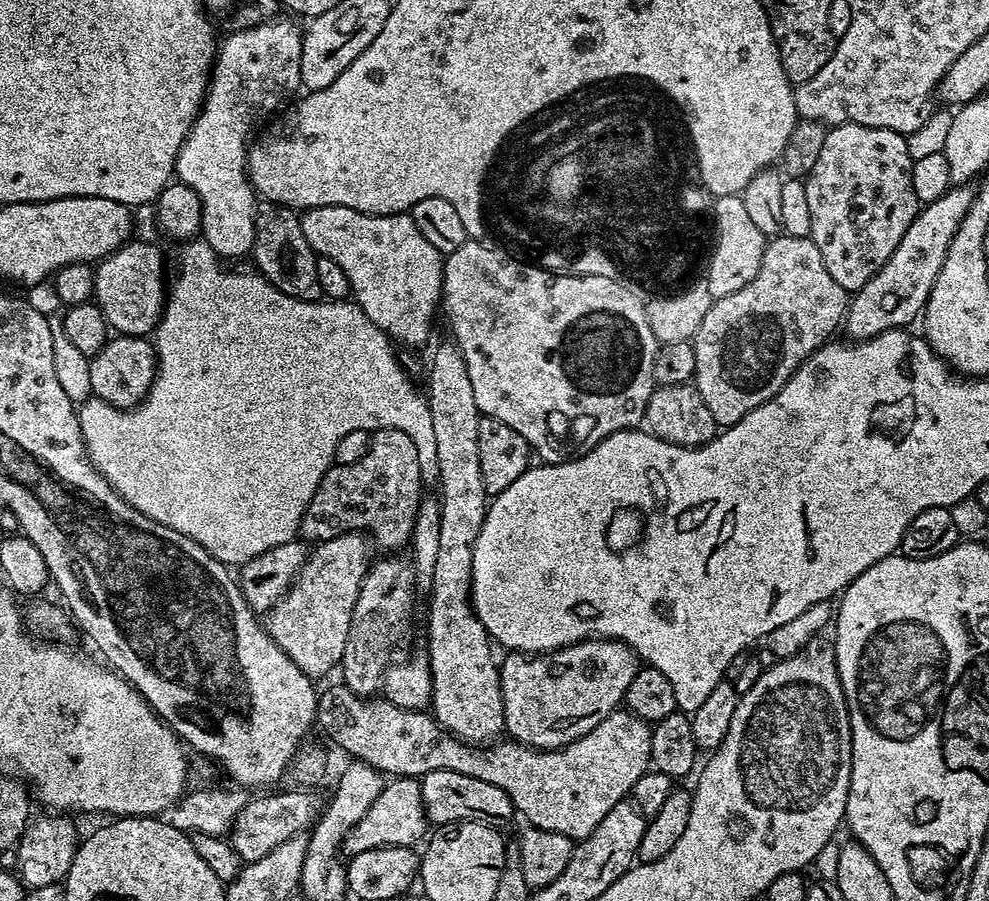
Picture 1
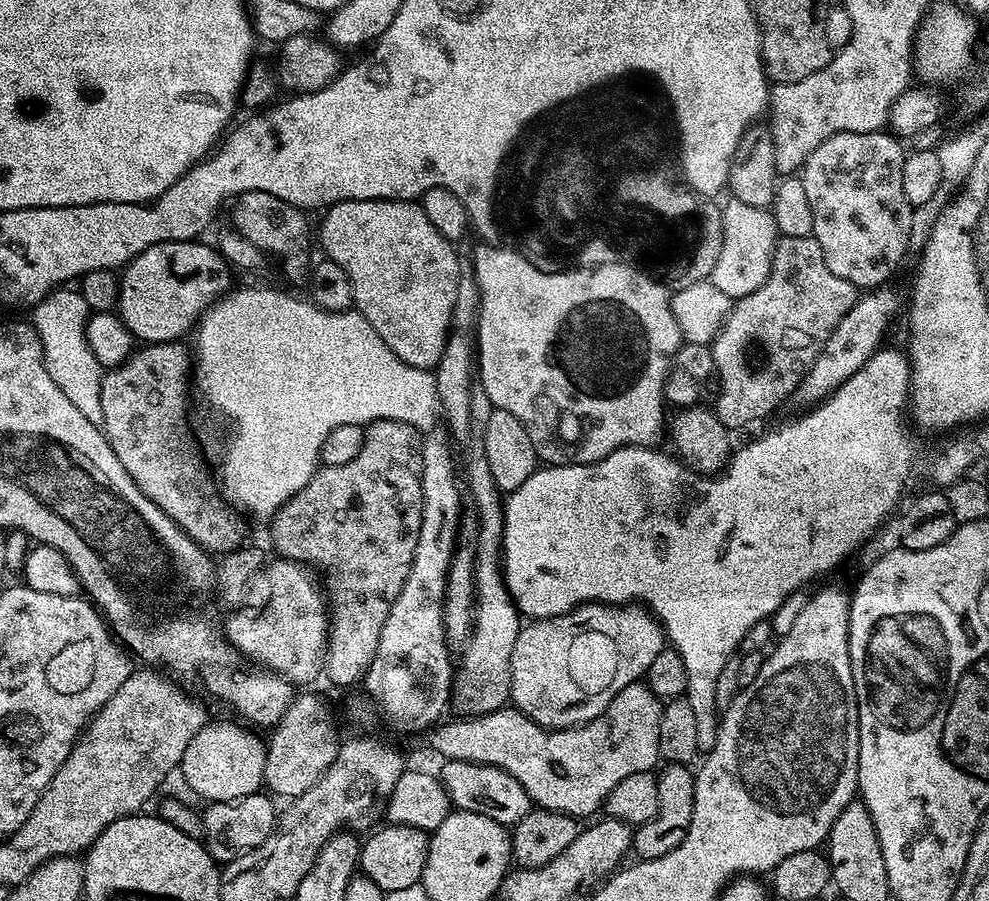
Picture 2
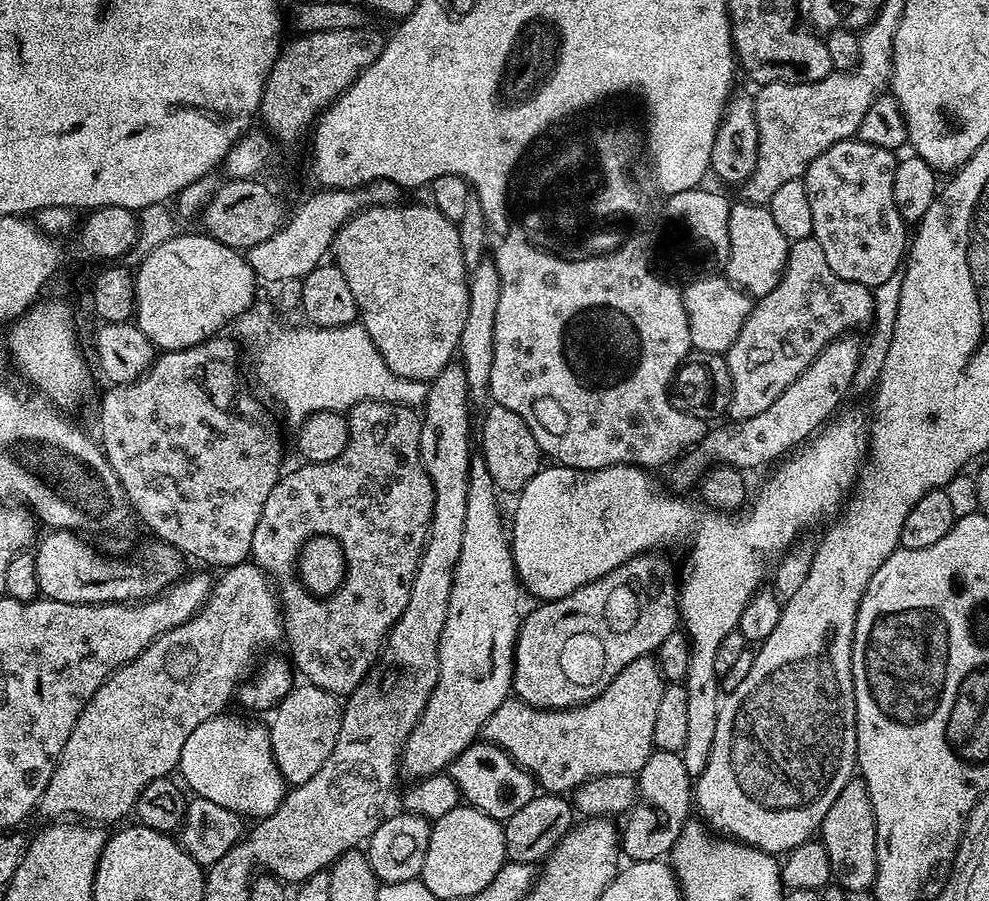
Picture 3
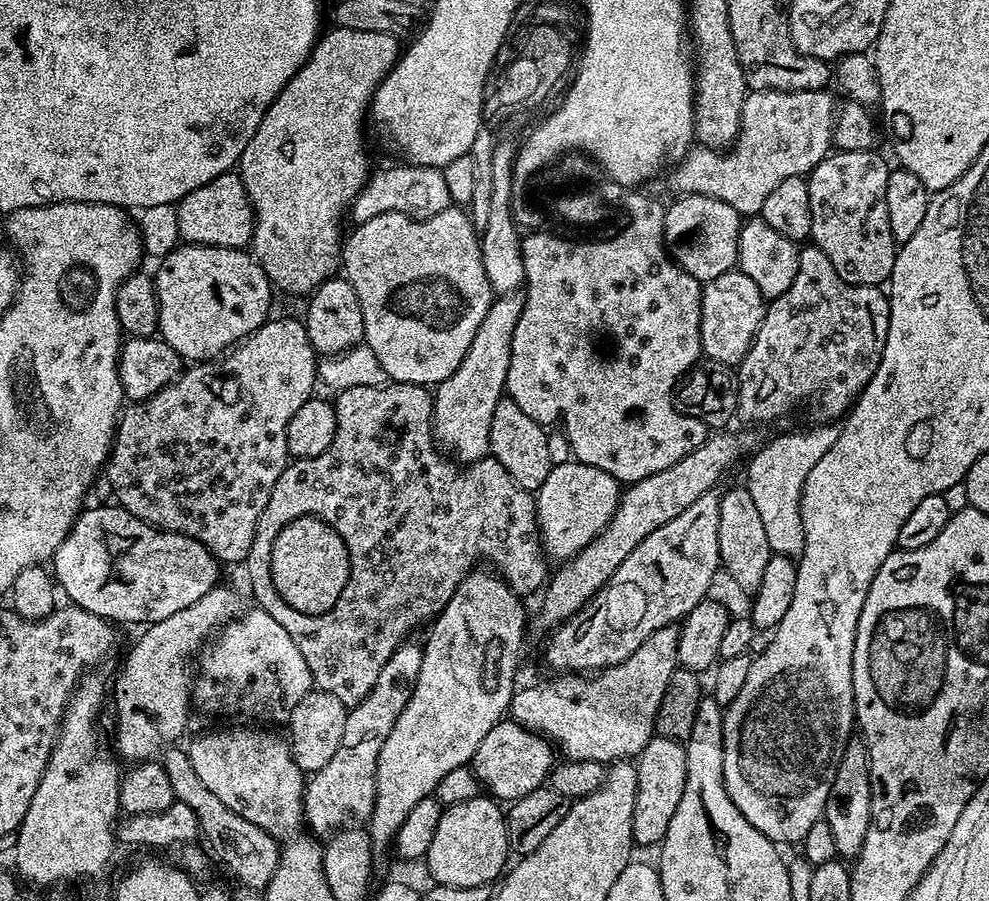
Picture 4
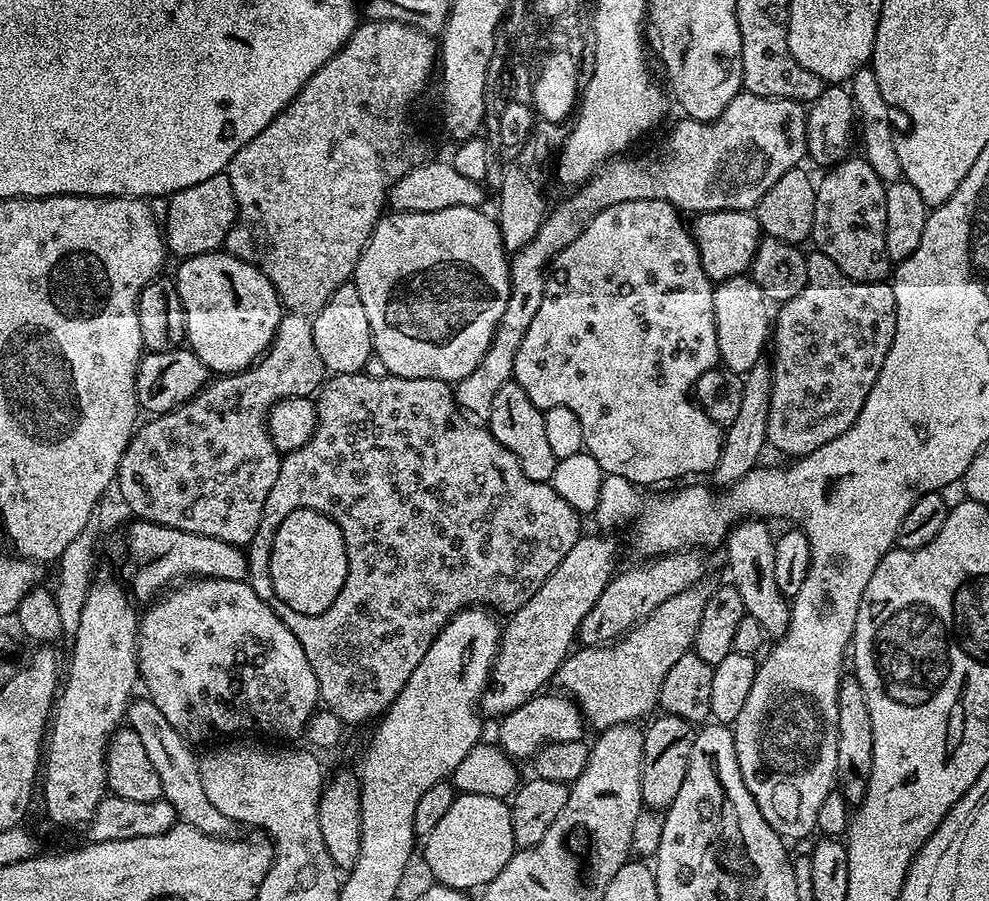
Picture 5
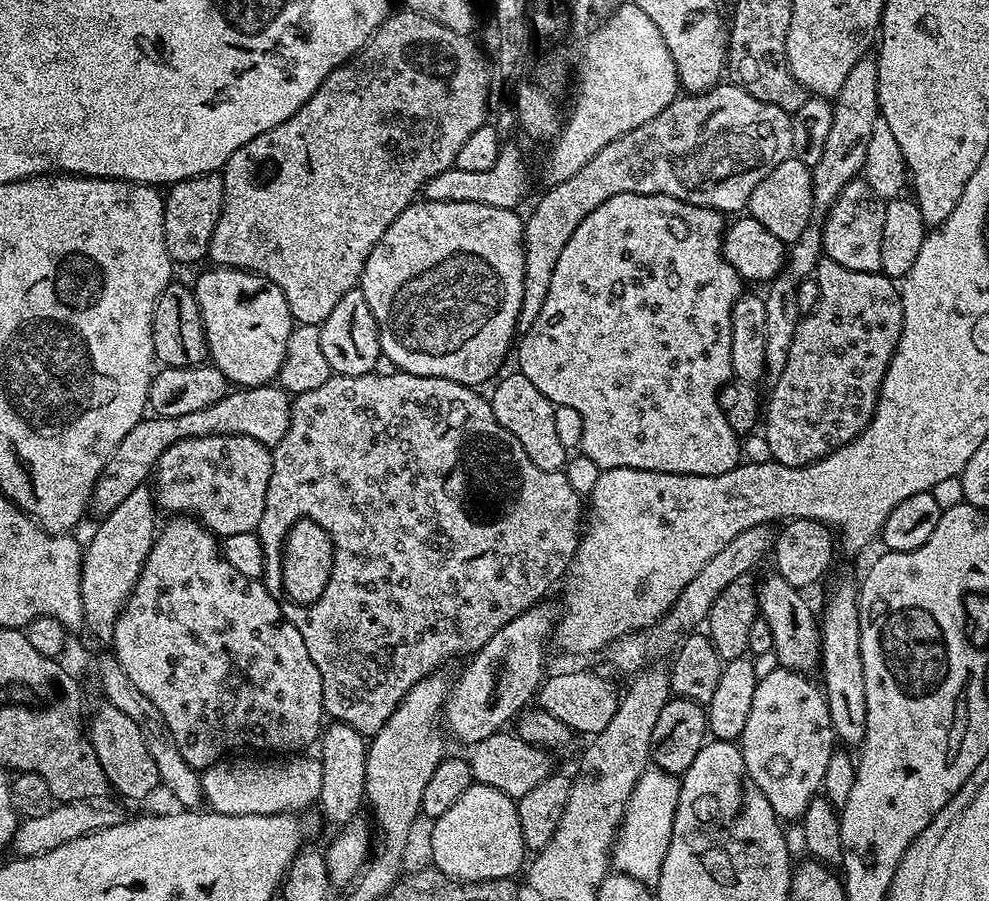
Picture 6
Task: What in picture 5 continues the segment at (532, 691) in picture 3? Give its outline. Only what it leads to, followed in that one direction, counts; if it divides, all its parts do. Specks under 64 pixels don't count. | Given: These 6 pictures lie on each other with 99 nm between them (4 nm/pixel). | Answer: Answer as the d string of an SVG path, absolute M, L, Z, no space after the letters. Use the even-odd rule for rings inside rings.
M760 359L750 366L750 370L743 373L742 379L742 407L734 422L730 422L723 429L724 441L722 454L718 458L718 466L710 474L710 480L717 489L728 488L734 482L746 478L750 470L754 470L761 463L760 455L768 444L768 419L770 418L770 394L772 393L772 366L767 359ZM696 550L669 552L663 556L645 559L644 564L636 564L633 568L617 571L606 590L602 590L602 598L594 602L594 606L582 618L578 640L584 646L611 644L629 632L633 626L645 620L655 608L662 606L666 598L674 598L674 594L682 594L690 586L701 583L704 576L704 560Z

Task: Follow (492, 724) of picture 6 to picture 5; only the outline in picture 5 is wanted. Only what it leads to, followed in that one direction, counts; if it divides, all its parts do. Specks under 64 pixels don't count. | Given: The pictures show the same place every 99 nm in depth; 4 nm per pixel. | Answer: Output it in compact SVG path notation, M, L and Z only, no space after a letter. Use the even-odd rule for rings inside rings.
M581 535L570 554L558 562L554 574L542 582L538 594L507 617L508 624L506 620L500 635L500 650L492 663L490 683L478 701L479 711L485 717L503 718L532 699L551 676L553 679L559 673L562 662L573 651L582 618L602 598L602 590L606 590L618 568L615 542L608 537L611 535L600 535L604 536Z

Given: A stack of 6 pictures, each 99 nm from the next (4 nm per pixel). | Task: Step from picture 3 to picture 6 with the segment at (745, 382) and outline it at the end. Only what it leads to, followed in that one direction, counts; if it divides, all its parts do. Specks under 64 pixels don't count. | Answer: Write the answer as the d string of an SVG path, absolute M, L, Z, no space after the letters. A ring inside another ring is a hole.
M821 258L814 273L814 279L820 287L817 304L812 312L807 313L801 319L798 330L794 330L794 343L790 346L790 358L786 358L786 366L782 370L782 378L778 378L776 384L771 385L772 397L767 397L766 411L762 416L762 432L764 428L764 440L768 443L767 455L775 463L782 466L806 466L815 460L821 460L830 455L834 450L846 446L855 436L862 434L862 430L872 420L876 412L876 404L880 401L880 383L884 380L886 370L892 361L894 350L900 341L900 335L904 332L904 307L900 301L900 288L889 277L880 272L859 272L858 270L846 270L846 266L838 266L838 262L827 258Z

